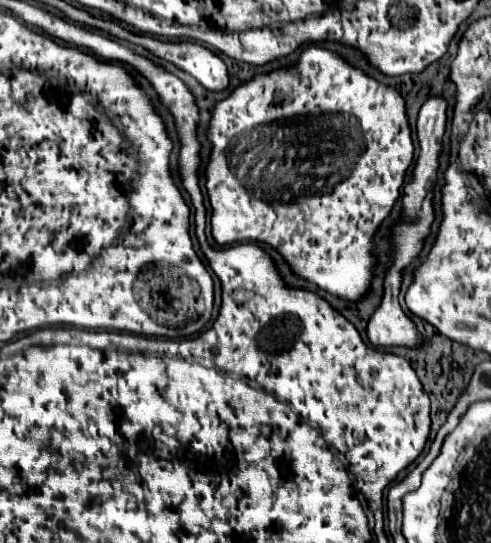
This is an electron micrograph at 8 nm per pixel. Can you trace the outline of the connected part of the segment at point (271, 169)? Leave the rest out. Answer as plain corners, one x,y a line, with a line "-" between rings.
308,47
294,69
280,69
272,71
268,75
258,75
252,81
240,85
238,89
232,91
232,95
216,105
212,111
212,121
208,129
208,139
212,141
212,157
206,167
206,189
210,197
210,205
214,207
212,213
212,235
216,243
226,245
226,243
236,243
236,241
256,241
256,243
268,243
274,249
278,249
284,259
290,263
294,271
300,273
302,279
318,285
320,289
338,295
348,301
358,301
370,287
372,279
372,235
380,227
380,223
388,217
392,211
396,199
398,199
398,189
402,187
404,173
408,165
412,163
414,155
414,145
410,137
410,127
404,111
404,99
394,91
384,85
378,85
370,77
366,77
360,69
350,67
344,63
340,57
336,57
332,51
322,49
322,47

